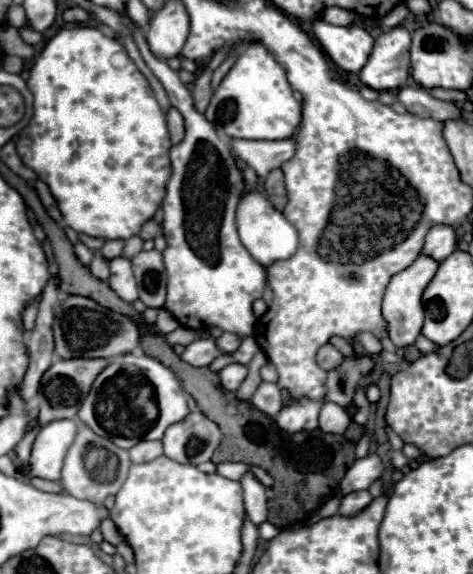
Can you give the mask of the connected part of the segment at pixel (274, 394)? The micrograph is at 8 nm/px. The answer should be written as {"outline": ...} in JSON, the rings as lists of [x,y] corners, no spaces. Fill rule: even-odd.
{"outline":[[[260,383],[258,391],[252,397],[252,405],[270,417],[276,417],[278,411],[284,407],[278,385],[276,383]]]}

